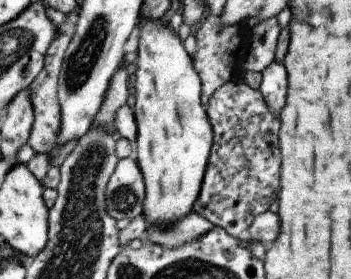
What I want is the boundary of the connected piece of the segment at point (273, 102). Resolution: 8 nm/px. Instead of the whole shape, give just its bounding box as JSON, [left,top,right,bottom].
[260,61,287,117]

